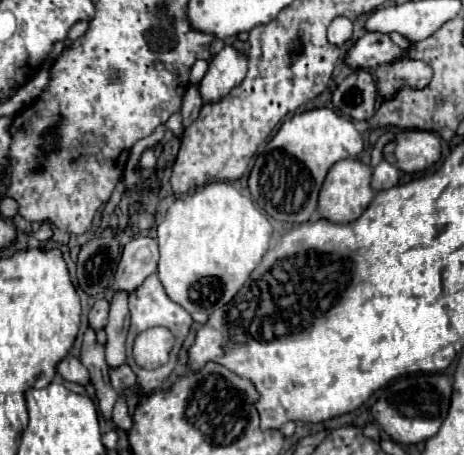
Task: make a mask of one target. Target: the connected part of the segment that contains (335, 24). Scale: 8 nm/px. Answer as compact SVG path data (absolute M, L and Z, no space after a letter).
M335 18L329 26L329 32L327 32L327 40L331 44L337 44L337 46L343 46L349 38L351 38L351 30L353 30L353 22L349 18Z

